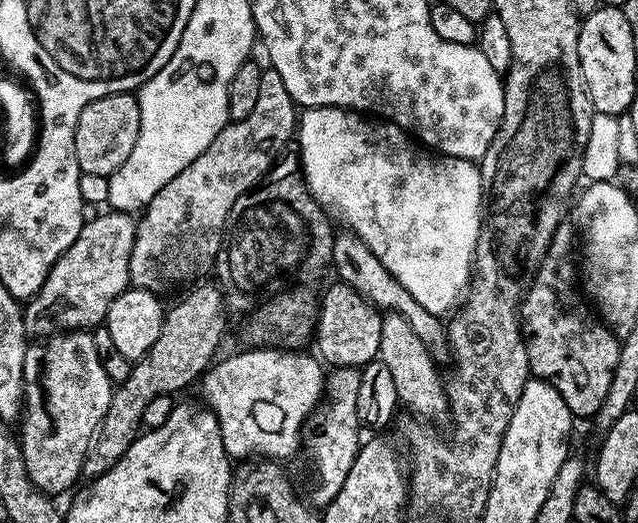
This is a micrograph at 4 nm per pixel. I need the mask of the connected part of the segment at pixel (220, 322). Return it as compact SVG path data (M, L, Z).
M205 281L194 286L178 307L170 306L166 310L159 341L151 345L143 358L133 363L131 377L116 384L113 400L103 417L99 434L85 454L81 474L86 480L92 481L107 473L107 469L111 469L119 461L119 457L123 457L123 453L131 449L142 426L143 409L147 409L150 401L155 401L155 397L160 395L178 393L177 391L191 386L192 383L194 386L218 358L217 346L225 335L227 308L220 286L210 283Z

